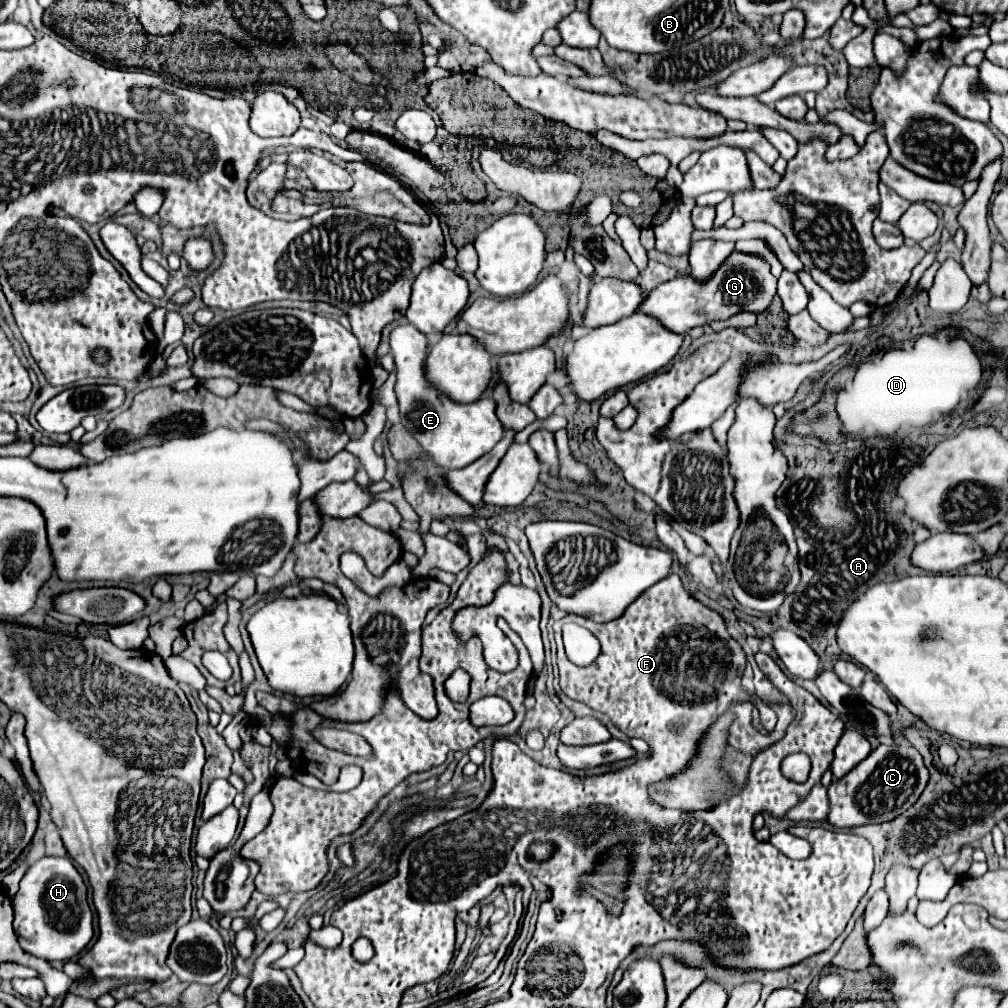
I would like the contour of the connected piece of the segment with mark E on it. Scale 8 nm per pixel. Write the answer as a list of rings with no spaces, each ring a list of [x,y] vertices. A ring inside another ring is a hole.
[[[400,325],[390,333],[390,347],[392,347],[394,361],[396,361],[394,389],[396,389],[396,397],[398,397],[398,405],[400,405],[400,419],[404,423],[404,427],[408,429],[408,433],[412,433],[412,437],[416,437],[416,441],[422,445],[422,449],[430,453],[430,457],[436,461],[436,465],[440,465],[446,471],[462,469],[462,467],[474,463],[476,459],[480,459],[502,439],[504,427],[496,417],[494,399],[480,397],[474,403],[456,403],[450,397],[444,397],[444,393],[440,393],[436,387],[430,385],[430,381],[426,379],[426,369],[424,369],[424,361],[428,357],[428,339],[424,333],[420,333],[414,325]]]

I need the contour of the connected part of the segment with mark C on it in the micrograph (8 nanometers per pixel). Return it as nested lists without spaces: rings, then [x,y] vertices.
[[[882,743],[872,753],[860,761],[856,769],[846,773],[842,779],[832,781],[828,787],[828,801],[830,801],[830,811],[828,811],[828,823],[834,827],[858,827],[858,825],[868,825],[868,823],[884,823],[892,821],[894,817],[902,815],[906,809],[910,809],[916,803],[916,797],[922,795],[924,787],[928,783],[928,769],[922,763],[922,755],[908,743]]]

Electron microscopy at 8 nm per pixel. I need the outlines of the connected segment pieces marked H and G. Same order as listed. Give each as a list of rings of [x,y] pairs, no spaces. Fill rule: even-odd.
[[[42,857],[38,859],[22,877],[18,893],[12,897],[12,907],[14,910],[13,927],[18,935],[20,947],[40,959],[46,961],[68,961],[76,957],[94,937],[94,927],[92,927],[92,911],[86,901],[86,885],[72,865],[68,857]]]
[[[732,251],[726,261],[722,261],[720,269],[708,281],[696,281],[690,275],[674,277],[654,291],[648,293],[640,311],[646,315],[658,317],[666,329],[674,333],[686,333],[692,327],[708,325],[712,321],[726,321],[728,317],[750,311],[764,313],[776,295],[776,277],[770,273],[770,263],[754,253]]]

